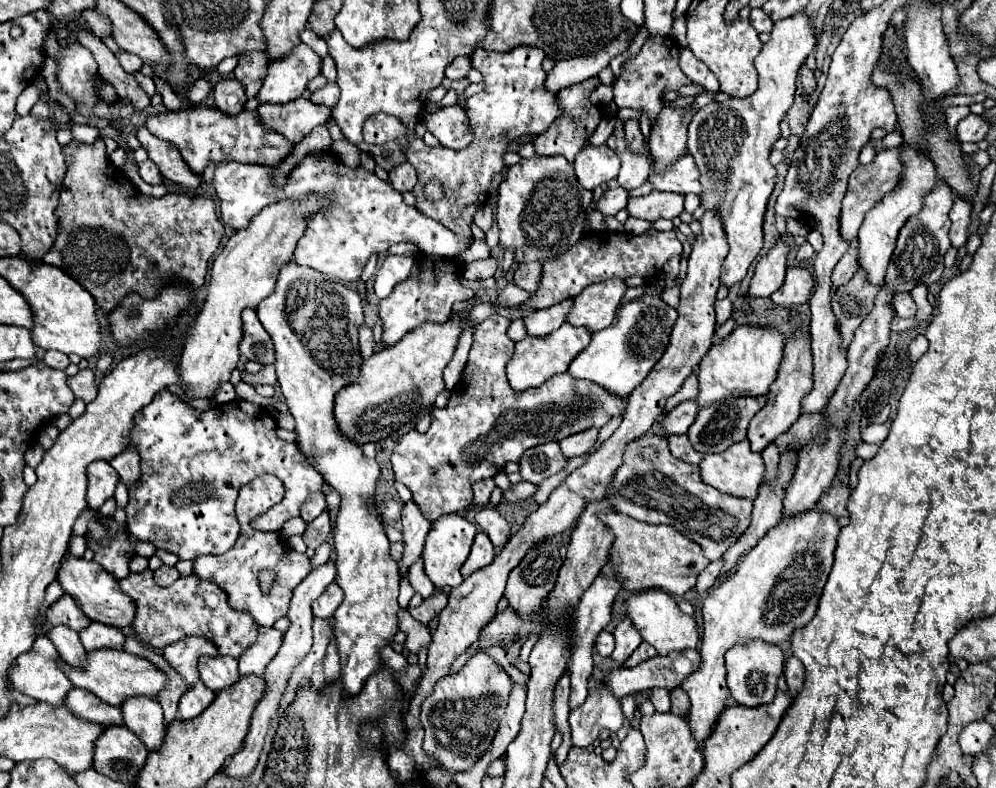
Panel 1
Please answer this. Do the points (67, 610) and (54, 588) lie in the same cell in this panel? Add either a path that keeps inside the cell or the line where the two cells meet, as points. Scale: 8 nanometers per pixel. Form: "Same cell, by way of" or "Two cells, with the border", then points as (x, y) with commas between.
Two cells, with the border (44, 615), (45, 612), (48, 610), (48, 607), (51, 607), (52, 603), (58, 601), (58, 599), (60, 599), (60, 597), (63, 597), (65, 594)

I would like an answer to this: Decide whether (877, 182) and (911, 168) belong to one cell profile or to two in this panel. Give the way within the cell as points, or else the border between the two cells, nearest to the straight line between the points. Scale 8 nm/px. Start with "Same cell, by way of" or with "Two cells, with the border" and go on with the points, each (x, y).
Two cells, with the border (856, 241), (857, 232), (860, 230), (865, 214), (884, 195), (893, 191), (900, 182), (902, 162), (899, 147)

